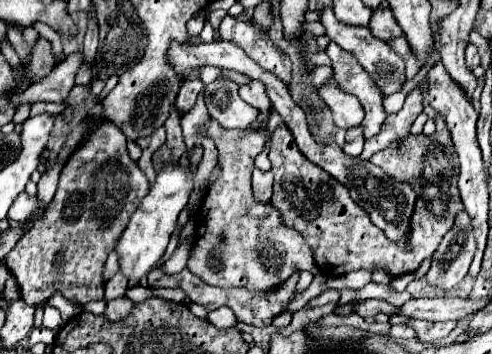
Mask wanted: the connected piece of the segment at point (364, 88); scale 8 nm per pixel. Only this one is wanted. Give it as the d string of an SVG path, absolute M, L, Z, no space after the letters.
M331 43L325 51L331 57L335 83L341 87L341 91L355 95L359 99L359 103L363 103L365 111L365 118L362 121L364 139L375 137L387 117L385 109L383 109L381 91L377 89L375 81L363 71L363 67L359 67L353 53L343 51L337 43Z

